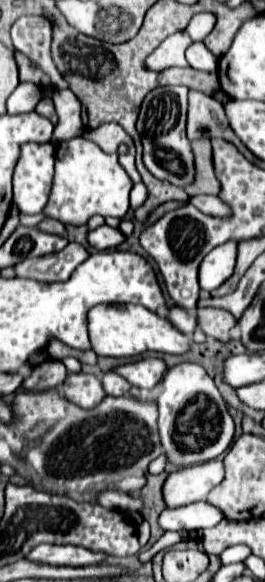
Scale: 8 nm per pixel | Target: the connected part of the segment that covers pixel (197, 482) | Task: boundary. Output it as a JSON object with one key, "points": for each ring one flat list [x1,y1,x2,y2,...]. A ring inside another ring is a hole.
{"points":[[213,459,191,467,181,467,167,475,163,483,163,501,167,507,183,507,203,501,207,493,225,477,223,461]]}

